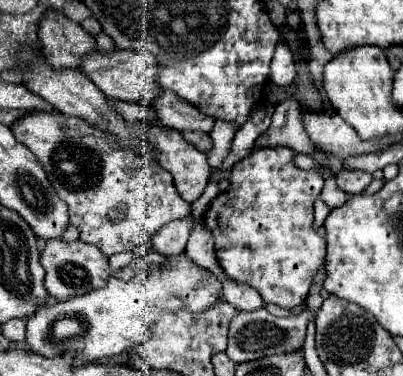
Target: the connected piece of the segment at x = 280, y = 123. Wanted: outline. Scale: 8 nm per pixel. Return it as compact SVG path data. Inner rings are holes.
M286 97L276 105L270 129L256 141L256 149L252 149L252 153L262 147L278 145L284 145L298 153L312 153L314 145L300 125L300 103L294 97Z

